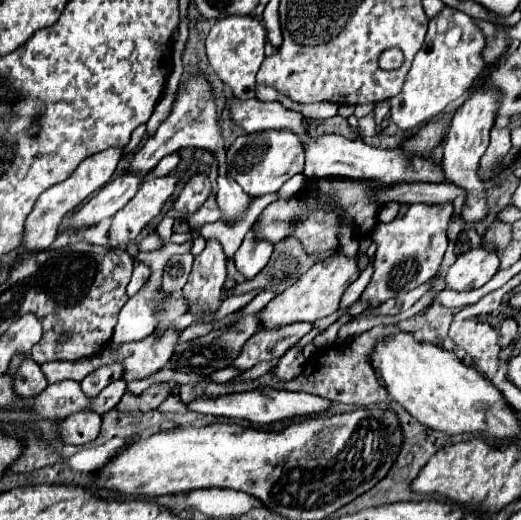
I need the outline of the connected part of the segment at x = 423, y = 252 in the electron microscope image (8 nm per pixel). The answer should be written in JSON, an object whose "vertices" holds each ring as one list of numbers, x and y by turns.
{"vertices":[[414,203,408,207,404,217,394,219,392,223,378,223,370,235,372,241,378,245,372,263,374,275,360,299,370,303,384,303,386,299,392,299,398,293,412,291,418,285,430,281,438,271,444,251,448,247,446,229,452,211,454,211,452,205]]}

